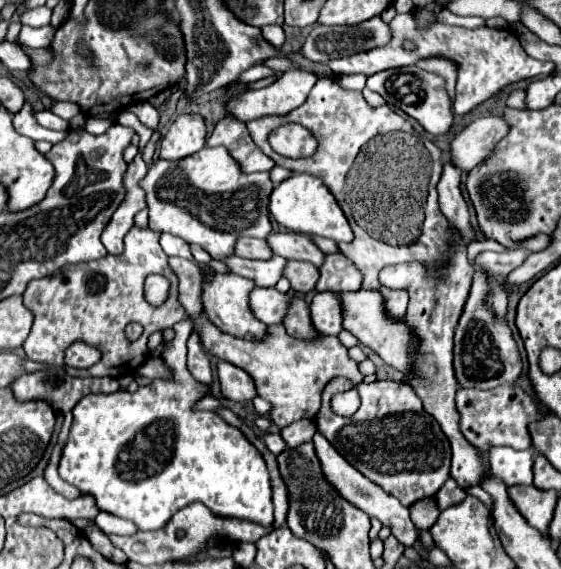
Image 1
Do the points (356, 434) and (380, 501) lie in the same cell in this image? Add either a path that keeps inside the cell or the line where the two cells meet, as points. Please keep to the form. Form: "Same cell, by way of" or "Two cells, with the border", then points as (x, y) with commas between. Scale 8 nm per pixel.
Two cells, with the border (318, 430), (359, 473), (362, 473), (373, 483), (380, 485), (385, 493), (396, 497), (401, 505), (409, 508)

